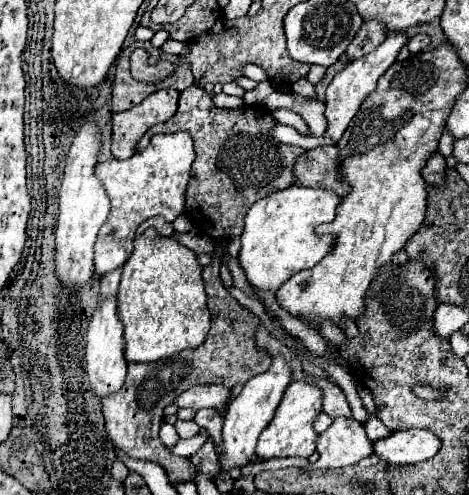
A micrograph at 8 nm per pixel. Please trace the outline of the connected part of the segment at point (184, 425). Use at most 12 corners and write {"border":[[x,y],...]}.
{"border":[[176,421],[176,431],[182,439],[199,433],[193,421]]}

